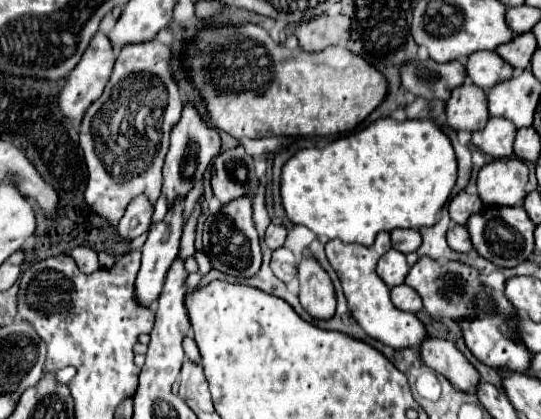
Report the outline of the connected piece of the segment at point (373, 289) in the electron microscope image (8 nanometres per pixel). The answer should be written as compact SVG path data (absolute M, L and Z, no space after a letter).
M379 233L375 237L375 245L363 247L363 245L343 245L341 241L329 241L325 245L327 259L335 273L339 275L343 293L349 303L349 311L355 317L355 321L363 327L363 331L393 347L393 349L405 349L405 347L421 347L423 339L427 339L427 329L425 325L411 313L405 313L401 309L395 309L395 305L389 299L389 287L381 281L381 277L375 273L375 265L381 259L383 253L391 249L391 239L389 233Z

